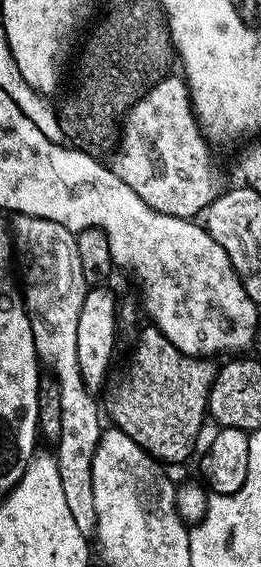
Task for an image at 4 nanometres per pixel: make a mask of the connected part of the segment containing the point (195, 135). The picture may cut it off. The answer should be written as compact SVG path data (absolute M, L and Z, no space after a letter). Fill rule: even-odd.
M170 74L125 113L111 167L151 210L192 220L223 191L221 172L209 147L210 141L193 112L189 85L180 75Z

